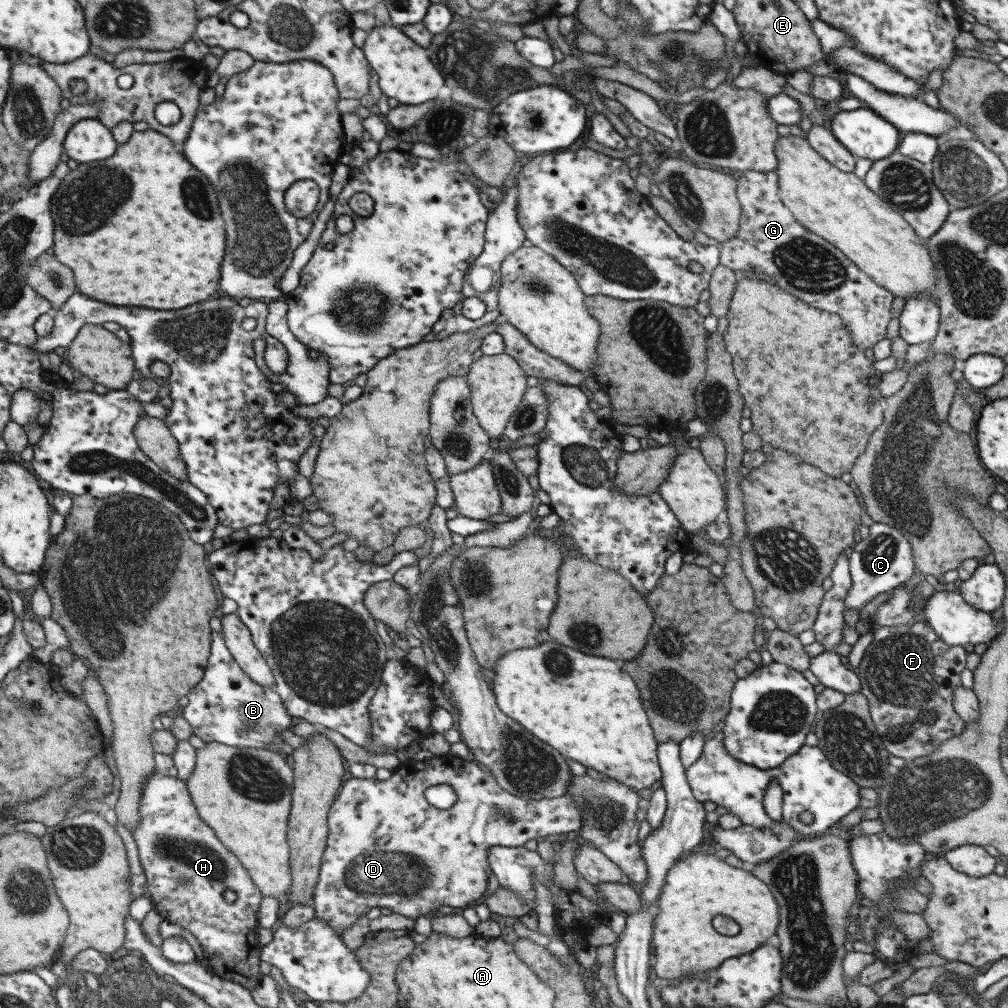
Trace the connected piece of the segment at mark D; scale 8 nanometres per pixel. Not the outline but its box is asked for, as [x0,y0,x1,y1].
[310,754,580,932]

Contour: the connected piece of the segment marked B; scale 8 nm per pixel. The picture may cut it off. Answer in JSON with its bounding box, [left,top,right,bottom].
[181,632,296,749]

